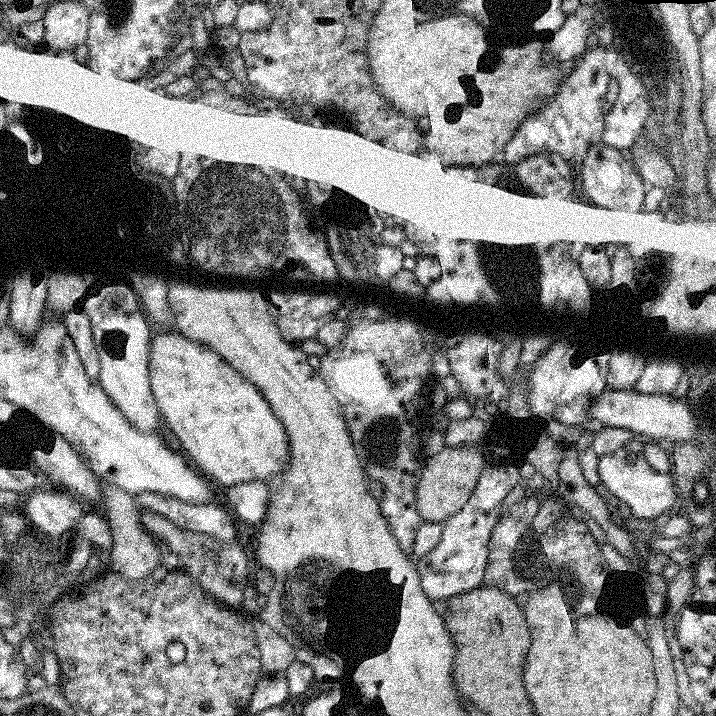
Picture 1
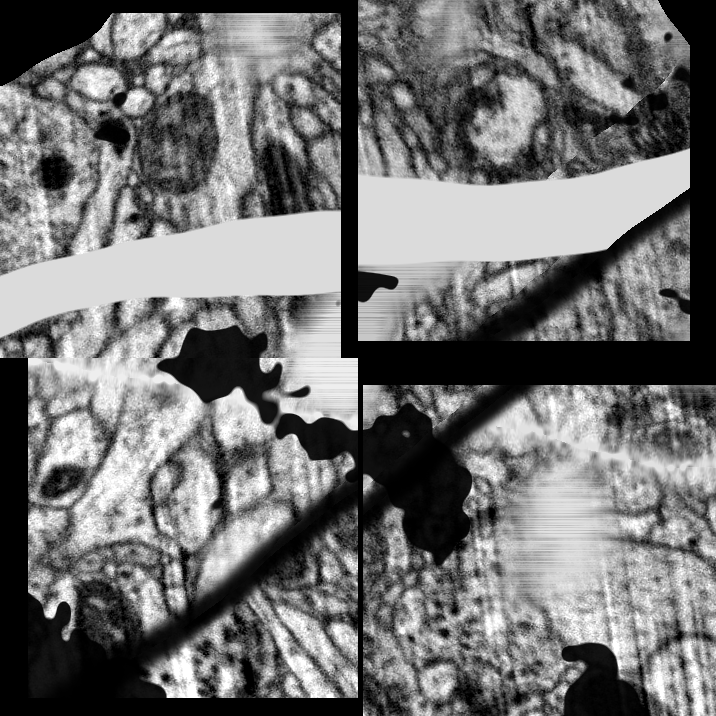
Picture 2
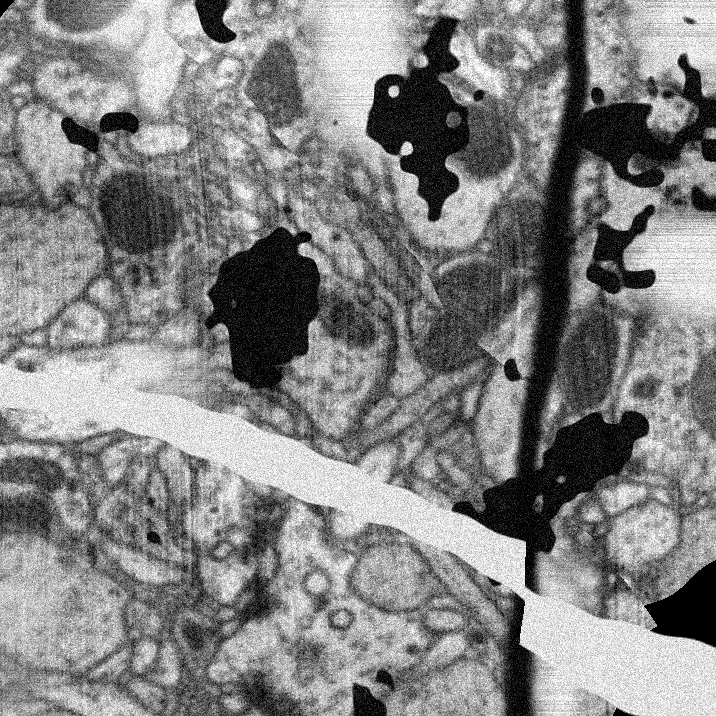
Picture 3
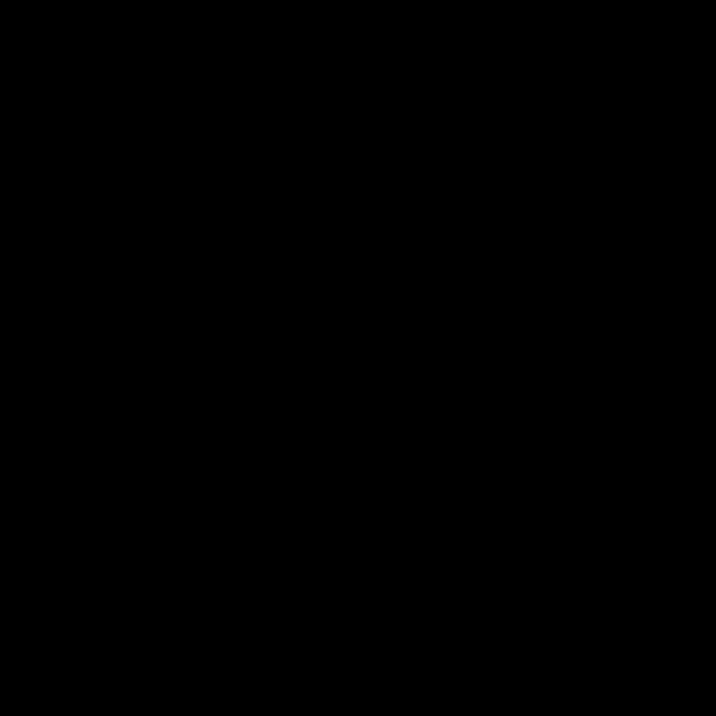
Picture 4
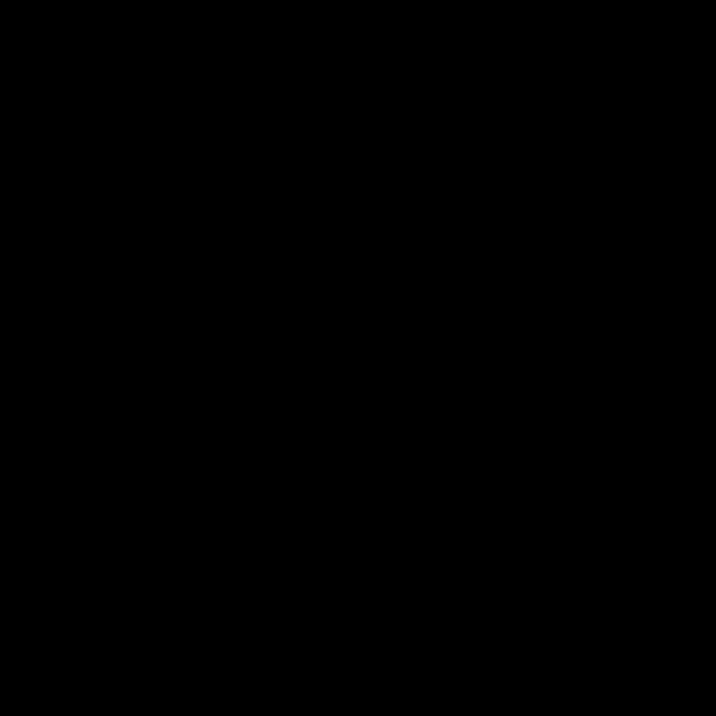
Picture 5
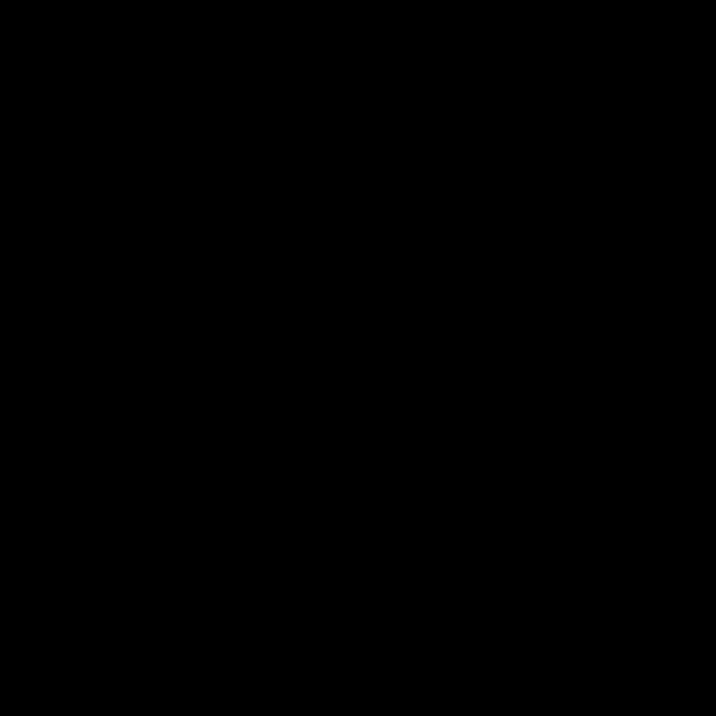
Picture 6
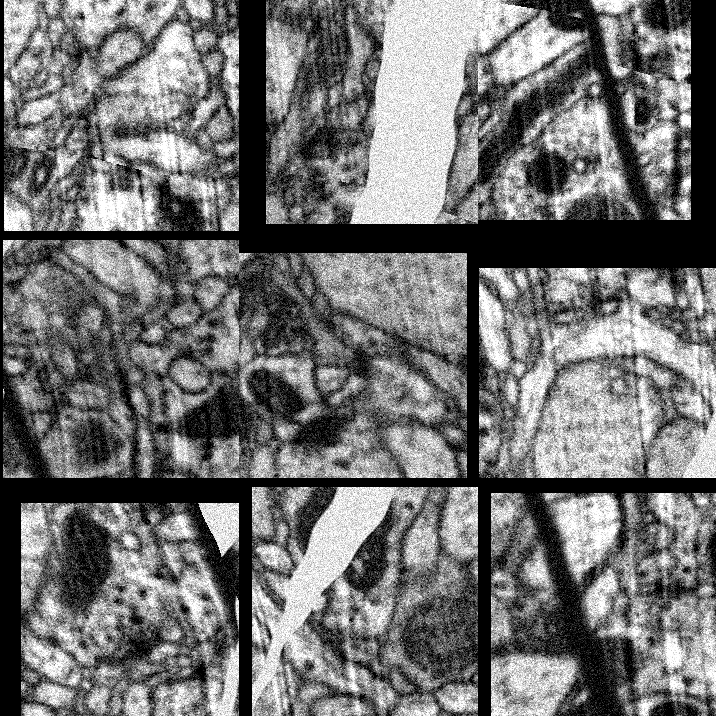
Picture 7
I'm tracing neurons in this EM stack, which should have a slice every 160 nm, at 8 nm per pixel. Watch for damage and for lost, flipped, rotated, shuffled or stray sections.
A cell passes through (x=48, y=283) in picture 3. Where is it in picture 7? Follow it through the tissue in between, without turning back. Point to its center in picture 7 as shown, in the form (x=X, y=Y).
(x=427, y=281)

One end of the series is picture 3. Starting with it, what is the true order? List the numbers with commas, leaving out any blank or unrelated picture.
3, 7, 2, 1

